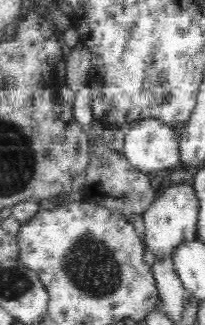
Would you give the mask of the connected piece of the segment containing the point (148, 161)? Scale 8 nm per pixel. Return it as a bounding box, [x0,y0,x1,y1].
[124,121,178,172]

